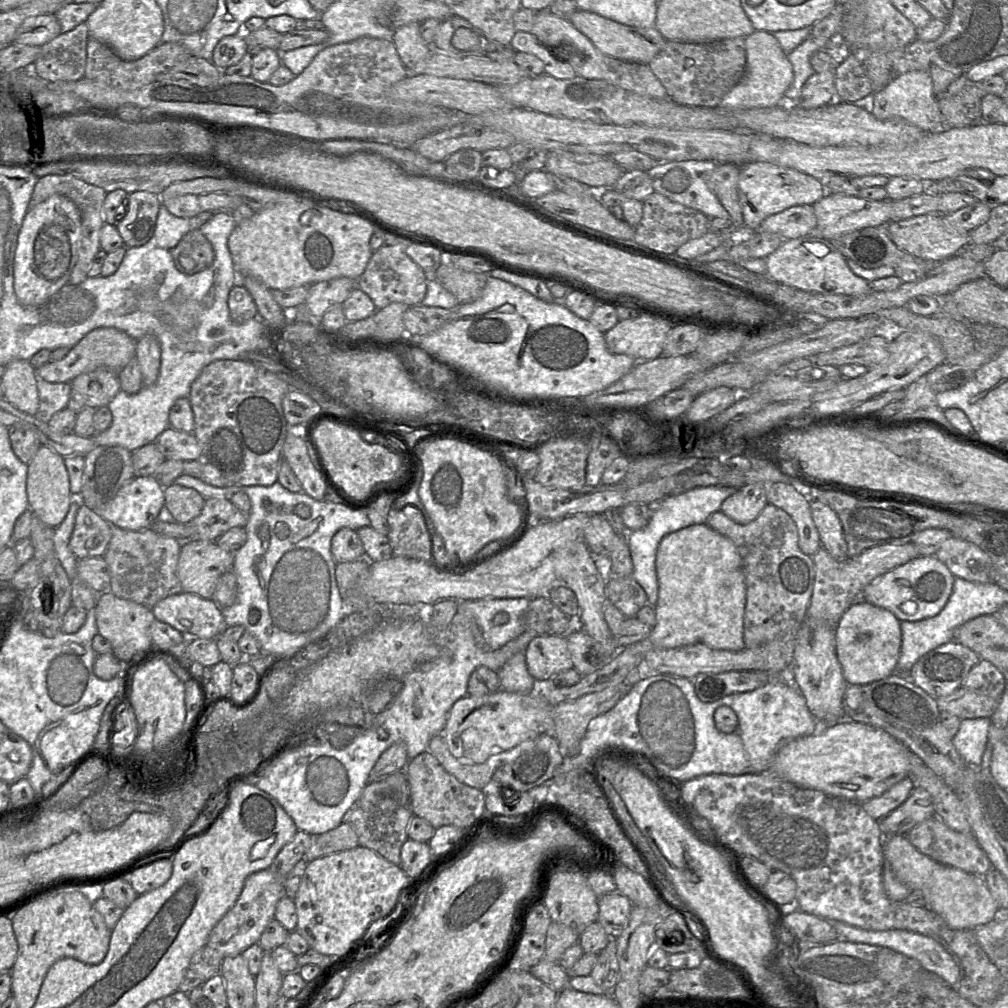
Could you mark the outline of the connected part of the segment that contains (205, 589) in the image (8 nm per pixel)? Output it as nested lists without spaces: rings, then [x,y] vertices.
[[[216,541],[182,542],[177,564],[182,592],[212,599],[220,577],[233,570],[233,564],[234,553],[221,548]]]

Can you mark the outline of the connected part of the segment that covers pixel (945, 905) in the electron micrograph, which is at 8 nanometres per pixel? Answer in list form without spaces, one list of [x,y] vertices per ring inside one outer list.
[[[905,835],[887,838],[882,845],[882,851],[884,861],[889,864],[895,876],[911,890],[921,890],[926,898],[926,908],[942,917],[951,928],[972,930],[984,926],[994,919],[999,907],[983,877],[934,861],[916,850]]]

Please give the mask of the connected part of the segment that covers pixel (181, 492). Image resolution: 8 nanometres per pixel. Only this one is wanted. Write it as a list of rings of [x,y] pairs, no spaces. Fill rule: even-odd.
[[[172,484],[164,488],[164,506],[173,520],[186,524],[198,517],[206,500],[194,489]]]

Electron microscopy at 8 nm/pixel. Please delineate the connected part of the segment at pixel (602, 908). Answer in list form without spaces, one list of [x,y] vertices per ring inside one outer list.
[[[620,892],[598,898],[597,922],[611,939],[616,939],[627,927],[632,906],[631,901]]]

